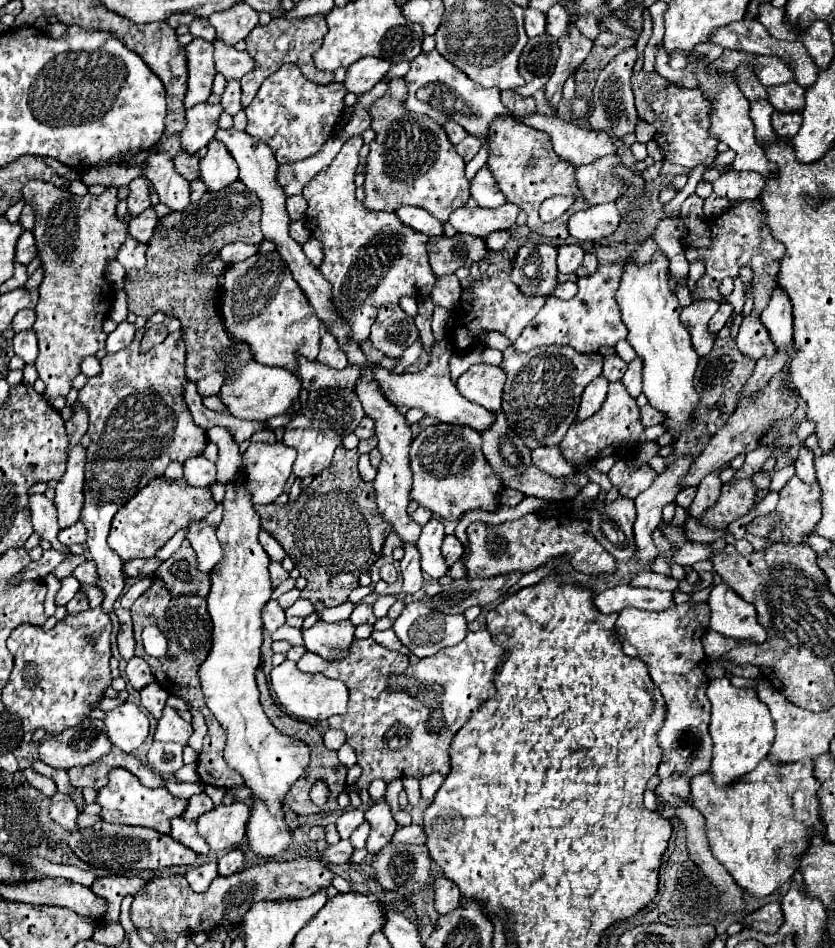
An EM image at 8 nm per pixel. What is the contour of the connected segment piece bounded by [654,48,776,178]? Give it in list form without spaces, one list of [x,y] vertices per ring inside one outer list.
[[[664,48],[658,50],[658,56],[656,56],[656,72],[666,78],[668,82],[678,82],[682,76],[686,74],[696,74],[698,80],[700,80],[700,90],[704,92],[704,96],[710,100],[710,106],[712,106],[712,114],[710,114],[710,132],[724,144],[728,144],[734,152],[736,152],[736,160],[732,164],[734,170],[752,170],[752,172],[758,172],[760,176],[764,178],[770,178],[770,176],[776,176],[776,164],[768,162],[764,150],[758,146],[756,138],[754,138],[754,122],[752,118],[748,116],[748,110],[750,110],[750,102],[746,100],[746,96],[742,94],[742,90],[738,88],[738,84],[730,78],[730,74],[718,74],[718,72],[712,72],[712,74],[706,74],[706,68],[708,66],[700,66],[698,62],[698,56],[696,54],[690,54],[688,56],[688,68],[680,70],[680,72],[674,72],[670,68],[670,56],[666,54]]]

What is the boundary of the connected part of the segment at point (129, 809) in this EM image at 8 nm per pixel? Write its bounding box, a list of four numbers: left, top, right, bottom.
[98,768,188,834]

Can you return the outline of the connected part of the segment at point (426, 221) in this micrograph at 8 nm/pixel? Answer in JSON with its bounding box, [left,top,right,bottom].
[396,206,442,238]

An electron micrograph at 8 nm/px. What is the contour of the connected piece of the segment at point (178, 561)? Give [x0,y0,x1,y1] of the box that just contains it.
[156,540,210,598]

